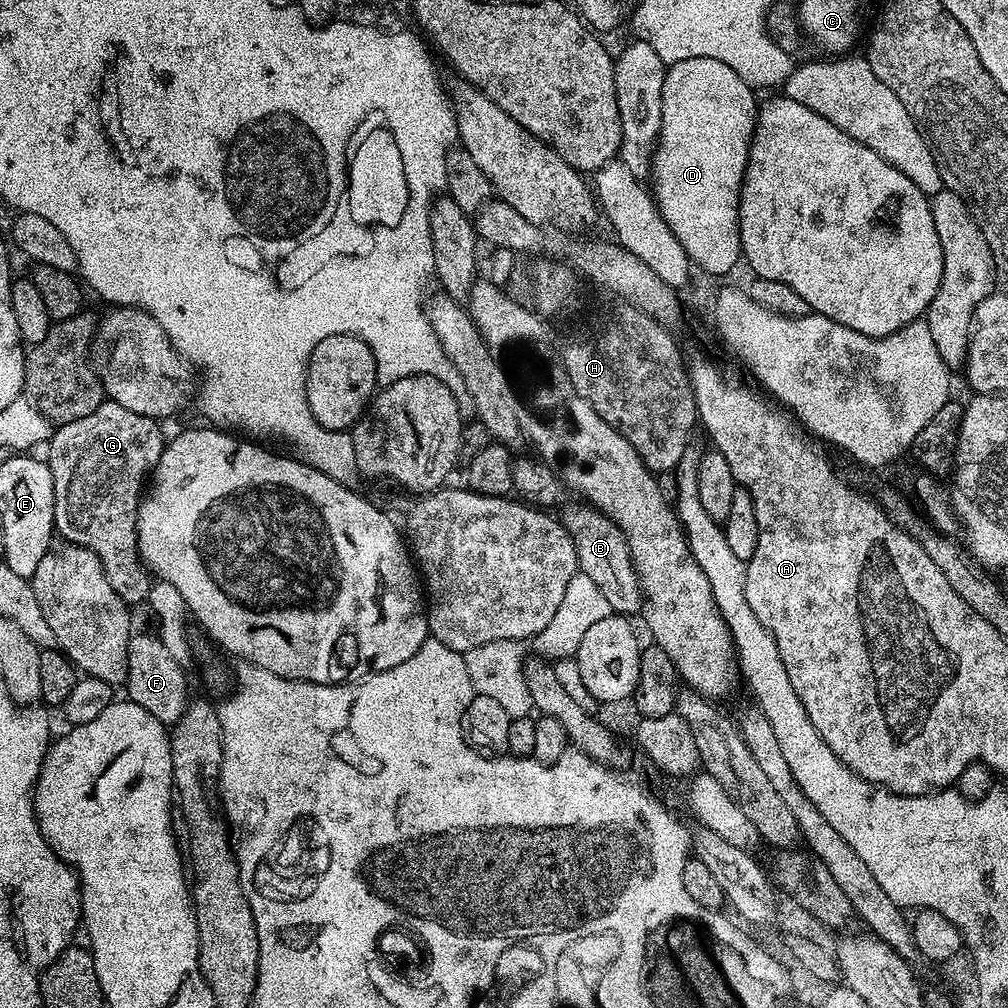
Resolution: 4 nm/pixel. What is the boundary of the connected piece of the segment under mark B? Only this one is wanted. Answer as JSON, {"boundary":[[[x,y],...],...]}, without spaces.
{"boundary":[[[585,503],[572,504],[562,515],[564,528],[574,542],[574,550],[578,554],[578,569],[591,578],[606,602],[610,602],[613,613],[631,617],[632,612],[639,613],[644,606],[644,591],[640,588],[640,579],[636,573],[634,562],[630,558],[630,546],[626,542],[626,534],[609,516]]]}

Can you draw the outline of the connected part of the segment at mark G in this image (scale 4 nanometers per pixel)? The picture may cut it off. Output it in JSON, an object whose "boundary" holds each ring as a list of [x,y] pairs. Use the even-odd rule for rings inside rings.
{"boundary":[[[105,402],[98,406],[98,410],[94,410],[94,414],[78,418],[78,422],[59,425],[46,444],[46,459],[54,478],[56,532],[64,535],[61,537],[67,543],[88,548],[94,553],[98,562],[102,562],[106,582],[114,586],[114,594],[118,594],[118,598],[122,598],[129,606],[143,605],[154,583],[140,557],[136,527],[146,481],[151,477],[166,443],[166,436],[160,433],[160,427],[157,421],[142,414],[134,414],[134,410],[126,410],[126,406]]]}

